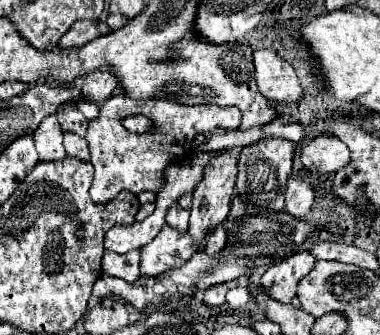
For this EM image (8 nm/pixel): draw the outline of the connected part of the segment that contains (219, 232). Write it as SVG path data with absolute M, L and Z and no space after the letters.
M219 224L217 228L213 228L213 232L209 232L209 236L205 238L205 252L209 256L215 256L219 254L223 248L225 248L225 242L227 242L227 234L223 230L223 226Z

